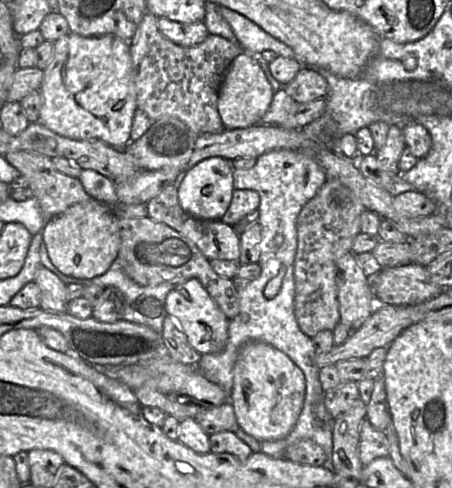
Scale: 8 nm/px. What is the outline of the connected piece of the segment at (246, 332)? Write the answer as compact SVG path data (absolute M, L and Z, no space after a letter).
M278 149L257 157L256 164L247 169L233 170L235 189L251 189L260 195L257 223L262 227L261 253L258 264L261 274L257 279L241 281L235 277L239 293L239 314L229 323L228 343L222 352L203 354L194 368L207 380L218 384L228 392L233 382L233 367L240 348L249 341L260 341L285 353L302 370L306 391L298 421L284 438L261 441L260 450L274 458L283 458L285 449L303 438L308 438L323 447L326 453L324 467L333 470L332 428L319 427L318 402L324 395L315 363L316 348L311 337L299 327L295 316L294 262L298 246L297 218L304 205L327 181L324 169L316 158L305 151Z

